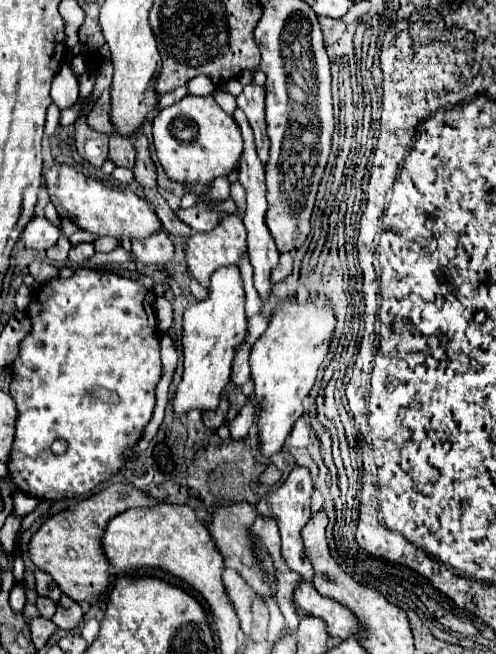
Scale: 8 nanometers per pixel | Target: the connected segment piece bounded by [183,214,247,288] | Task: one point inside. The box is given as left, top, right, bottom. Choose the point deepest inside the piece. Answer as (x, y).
(204, 252)

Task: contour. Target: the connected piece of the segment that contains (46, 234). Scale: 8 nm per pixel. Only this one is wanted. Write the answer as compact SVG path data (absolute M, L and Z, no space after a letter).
M35 216L27 228L23 230L21 234L21 240L25 244L25 248L31 248L31 250L47 250L51 248L57 238L59 238L59 228L53 226L45 216Z

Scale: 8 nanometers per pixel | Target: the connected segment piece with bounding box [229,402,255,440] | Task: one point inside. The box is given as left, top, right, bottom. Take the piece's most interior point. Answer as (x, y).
(240, 426)

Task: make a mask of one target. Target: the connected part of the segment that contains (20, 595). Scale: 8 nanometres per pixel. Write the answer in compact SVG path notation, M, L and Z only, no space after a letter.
M17 584L17 586L11 590L11 608L19 614L19 612L23 612L23 606L25 606L25 592L23 592L23 584Z

